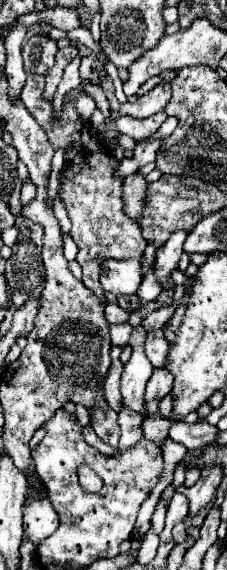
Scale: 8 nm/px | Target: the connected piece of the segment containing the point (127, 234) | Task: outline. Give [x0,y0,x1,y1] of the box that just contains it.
[20,75,148,305]

